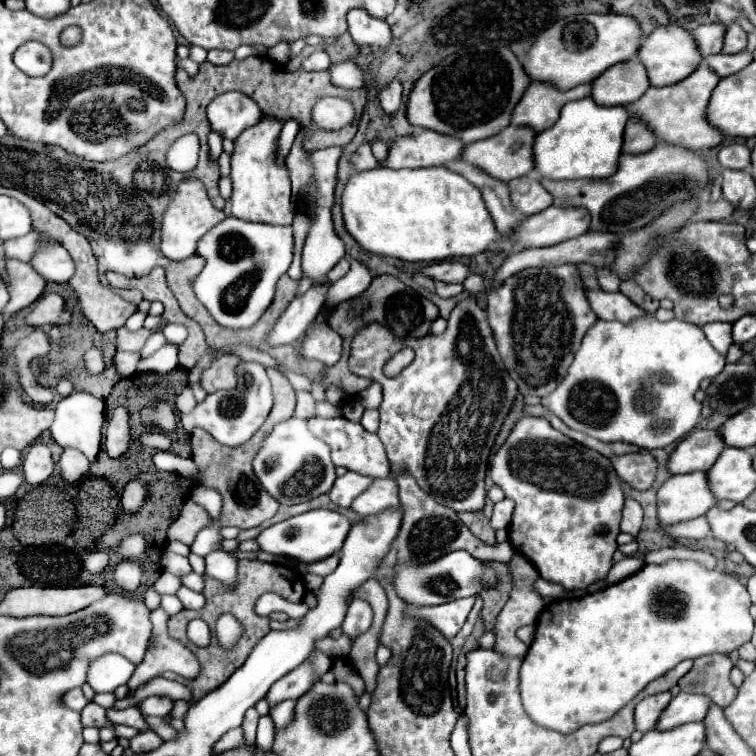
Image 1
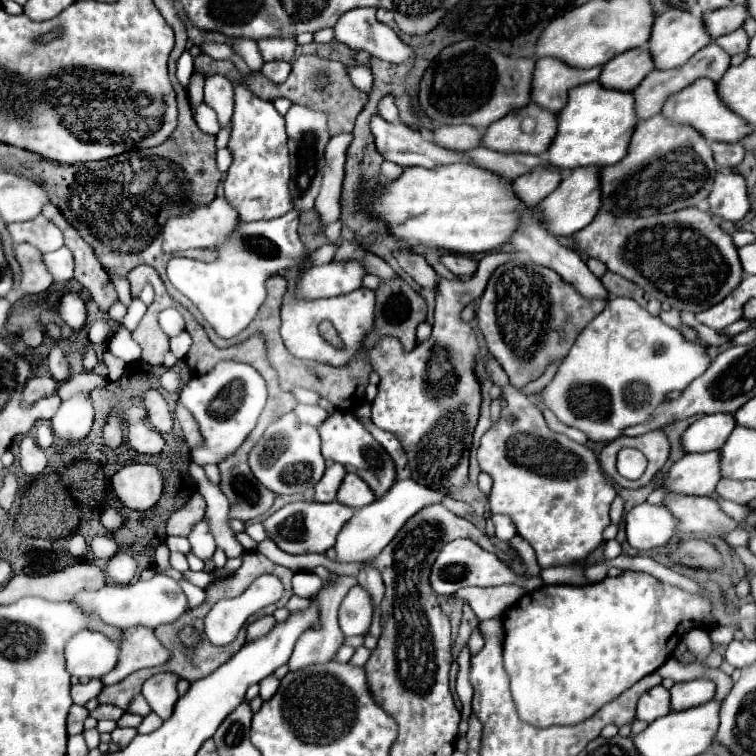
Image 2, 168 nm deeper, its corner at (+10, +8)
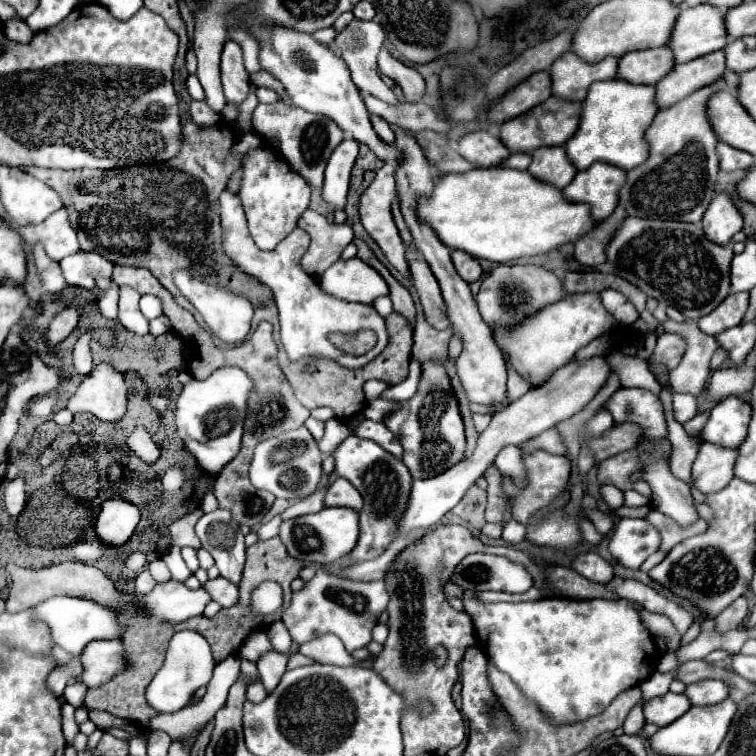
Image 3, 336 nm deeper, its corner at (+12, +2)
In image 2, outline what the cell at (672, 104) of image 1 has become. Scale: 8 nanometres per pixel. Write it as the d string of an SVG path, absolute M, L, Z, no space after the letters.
M698 79L692 83L692 87L686 87L680 93L672 95L666 101L662 113L668 119L674 119L678 123L690 123L692 127L698 127L698 131L702 131L702 135L706 135L706 139L710 139L710 141L736 143L754 131L754 127L750 123L746 123L740 115L736 115L732 109L728 109L724 105L724 101L720 99L720 95L716 91L716 83L710 79Z

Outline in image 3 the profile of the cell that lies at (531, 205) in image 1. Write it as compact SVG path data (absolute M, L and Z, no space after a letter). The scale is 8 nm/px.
M544 147L533 152L528 173L542 183L564 189L576 175L562 147Z

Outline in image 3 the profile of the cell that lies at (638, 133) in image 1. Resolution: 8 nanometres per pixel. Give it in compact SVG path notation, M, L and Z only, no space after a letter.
M722 51L708 53L700 59L676 65L668 75L664 75L656 83L656 107L666 109L668 105L676 105L684 97L692 95L702 87L714 85L722 79L726 71L726 59Z

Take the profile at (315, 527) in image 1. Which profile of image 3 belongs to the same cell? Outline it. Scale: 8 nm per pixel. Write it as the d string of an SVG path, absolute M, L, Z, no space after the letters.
M324 507L318 513L310 513L296 519L286 519L278 533L286 551L294 559L308 563L334 563L348 555L358 539L358 513L348 507Z

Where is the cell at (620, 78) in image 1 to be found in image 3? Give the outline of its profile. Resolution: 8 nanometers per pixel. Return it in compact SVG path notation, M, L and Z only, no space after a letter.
M656 47L620 57L616 77L634 85L656 85L672 67L672 51L668 47Z

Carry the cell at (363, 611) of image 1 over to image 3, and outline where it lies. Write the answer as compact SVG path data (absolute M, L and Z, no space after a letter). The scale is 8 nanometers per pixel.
M318 569L316 577L310 579L302 591L292 595L292 603L284 611L282 621L288 627L292 641L298 645L316 635L334 633L342 639L346 651L352 653L372 641L372 627L378 623L378 615L386 609L388 599L384 581L350 581L330 575L326 569Z

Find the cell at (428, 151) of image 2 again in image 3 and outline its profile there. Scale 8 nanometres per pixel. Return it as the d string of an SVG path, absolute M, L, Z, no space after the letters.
M252 25L252 31L262 47L260 51L262 67L282 81L296 107L330 117L346 135L350 135L360 143L366 143L376 153L376 157L382 159L384 163L392 161L396 165L404 159L404 153L400 153L396 145L388 145L386 141L380 141L380 137L376 137L376 131L372 129L370 123L370 113L366 111L362 97L358 95L360 91L356 89L356 85L352 85L348 67L344 65L342 57L338 57L326 45L316 43L312 35L306 33L298 33L284 27L270 27L270 25L260 25L260 27Z

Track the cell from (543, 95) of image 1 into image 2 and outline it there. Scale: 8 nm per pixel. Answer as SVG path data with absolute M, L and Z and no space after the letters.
M542 57L536 61L532 101L558 113L568 103L566 93L582 83L596 81L600 77L600 71L602 71L602 67L576 69L576 67L566 65L560 59Z

